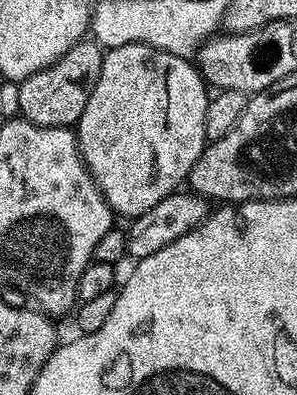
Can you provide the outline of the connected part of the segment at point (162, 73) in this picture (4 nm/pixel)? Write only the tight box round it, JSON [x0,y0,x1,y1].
[75,42,211,219]

